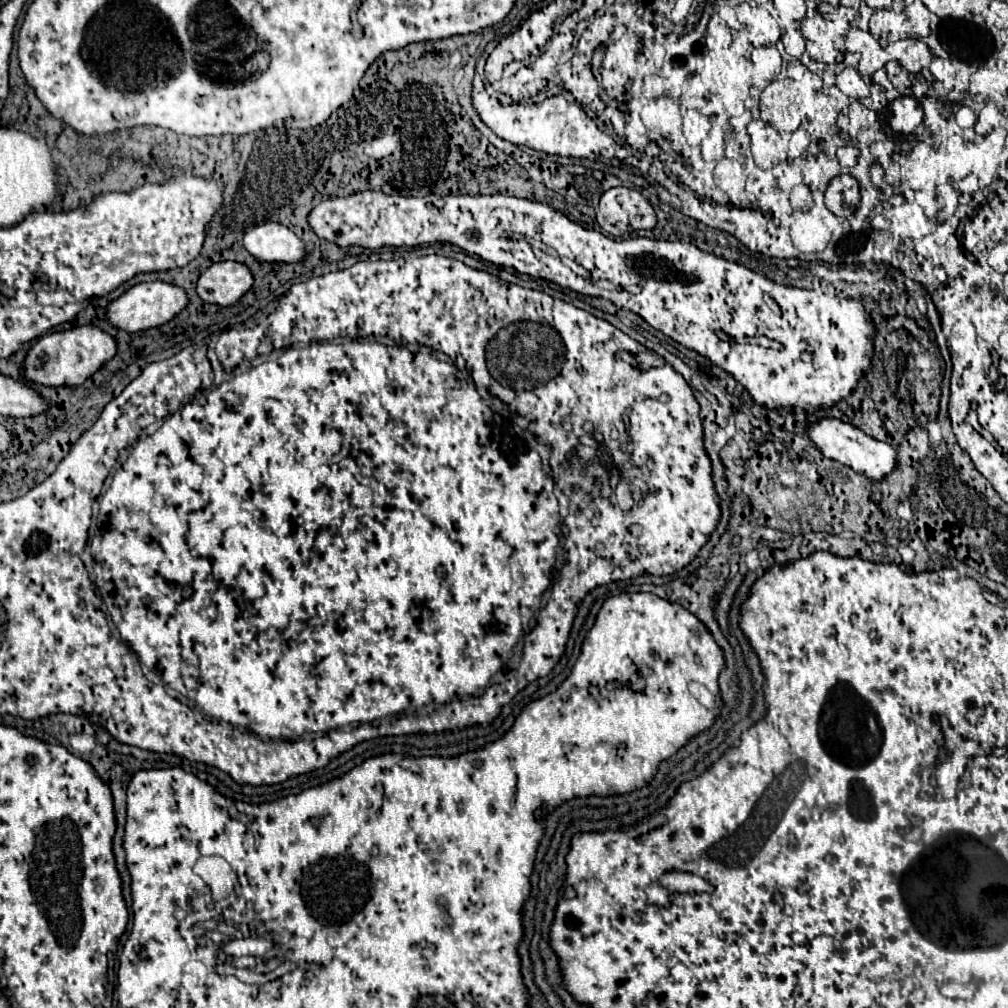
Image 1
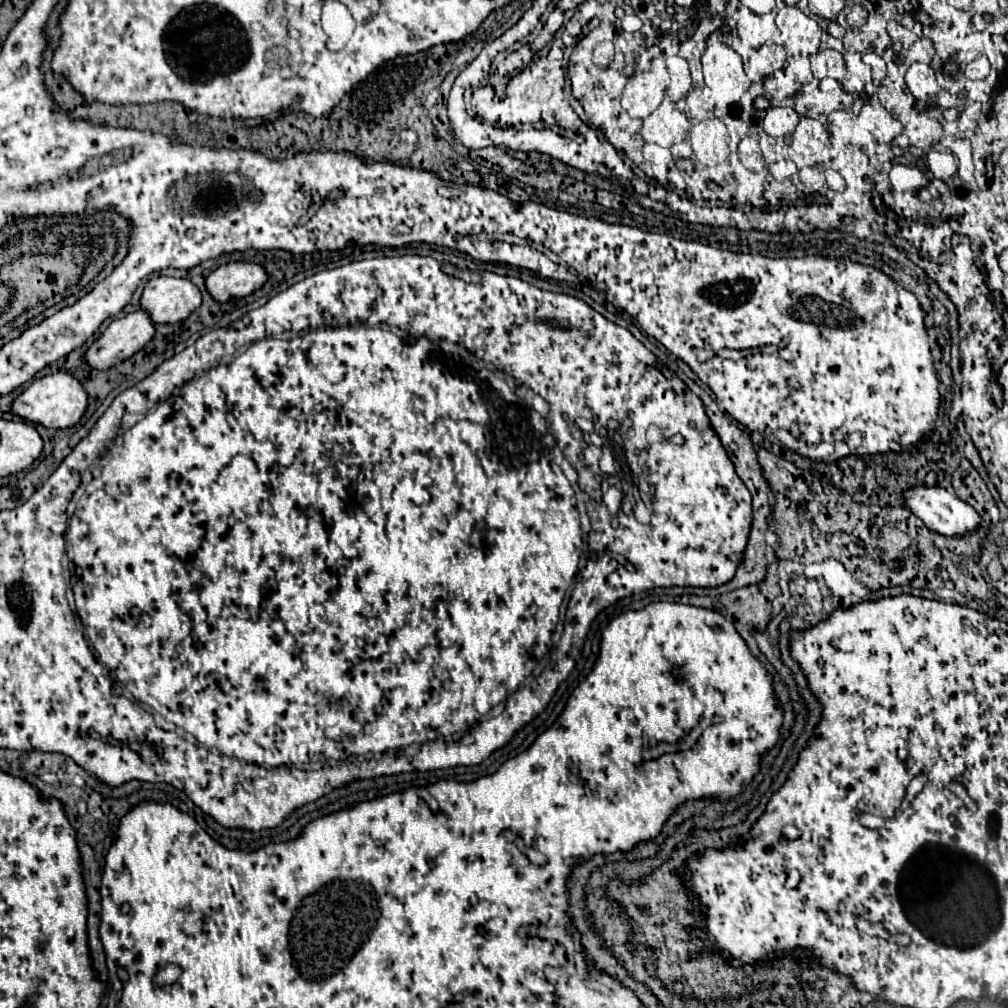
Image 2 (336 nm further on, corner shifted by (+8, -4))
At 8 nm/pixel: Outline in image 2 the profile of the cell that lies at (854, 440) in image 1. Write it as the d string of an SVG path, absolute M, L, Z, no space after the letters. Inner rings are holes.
M917 486L903 496L909 510L941 536L965 536L975 532L983 522L973 506L939 486Z

